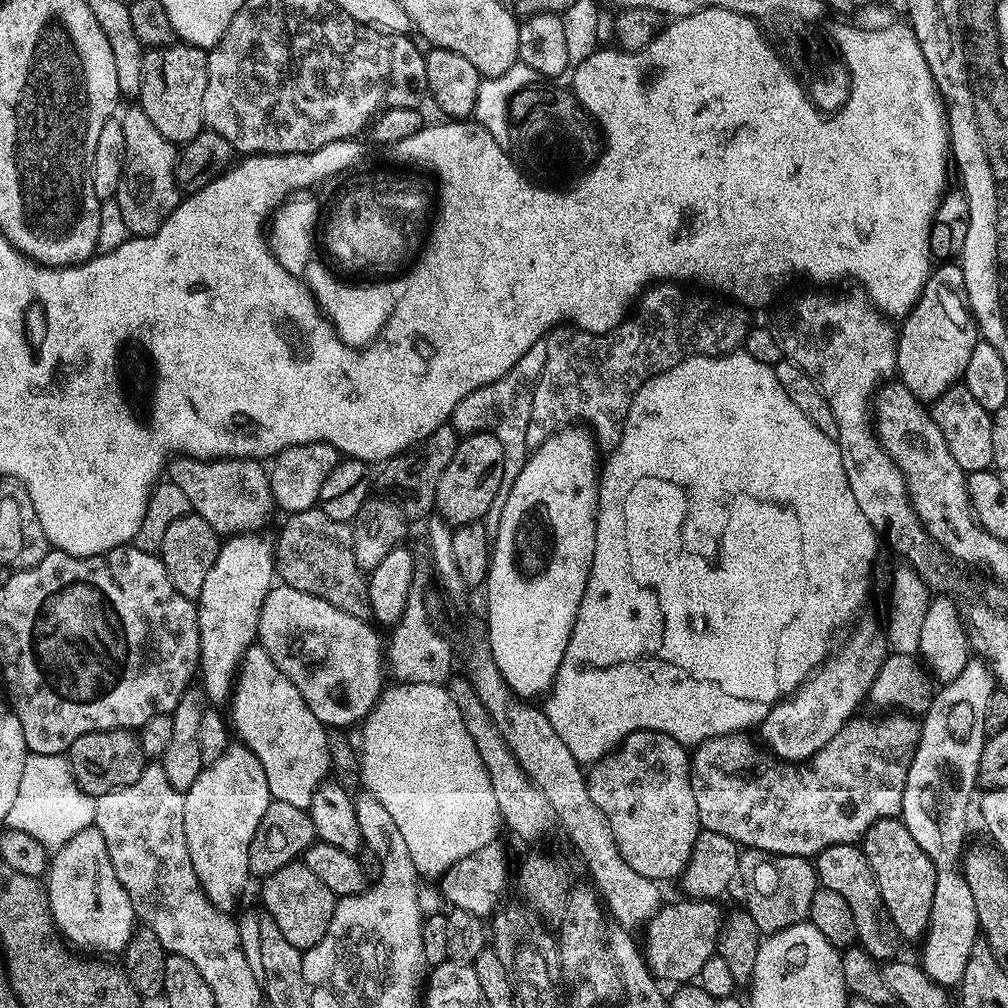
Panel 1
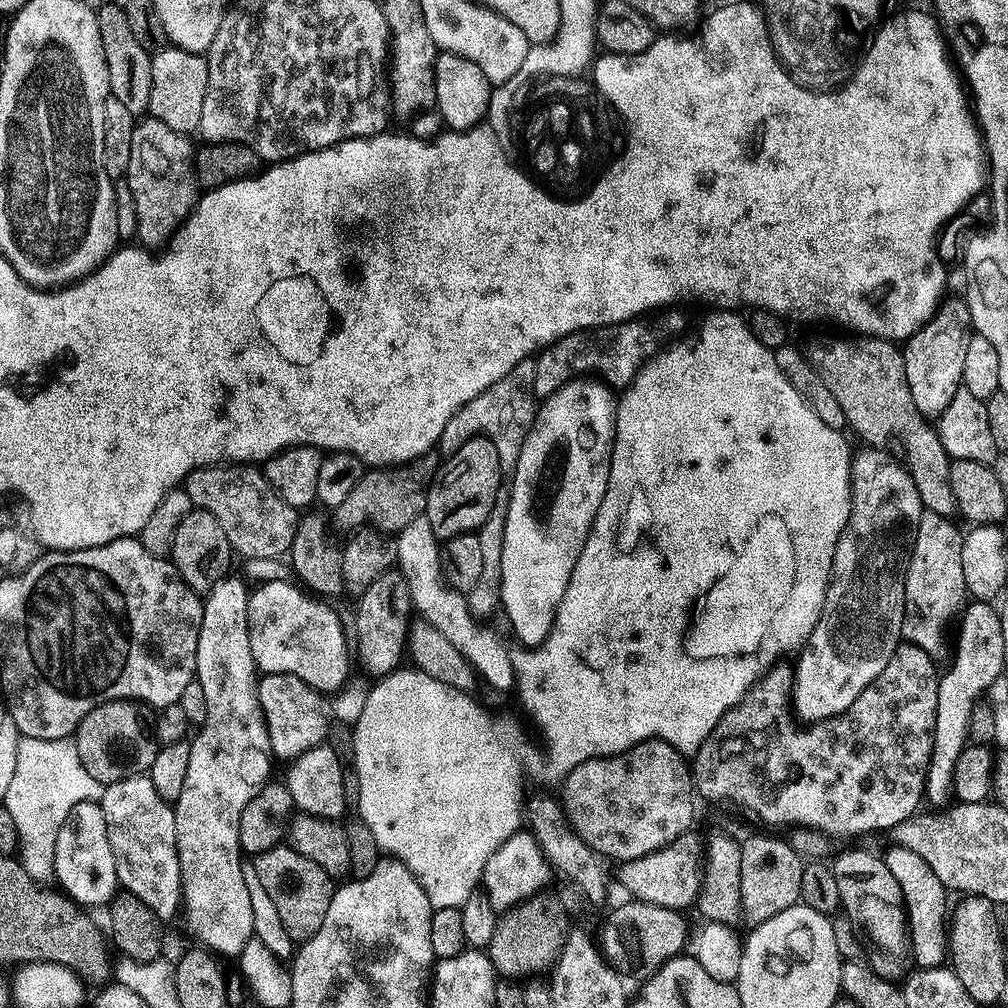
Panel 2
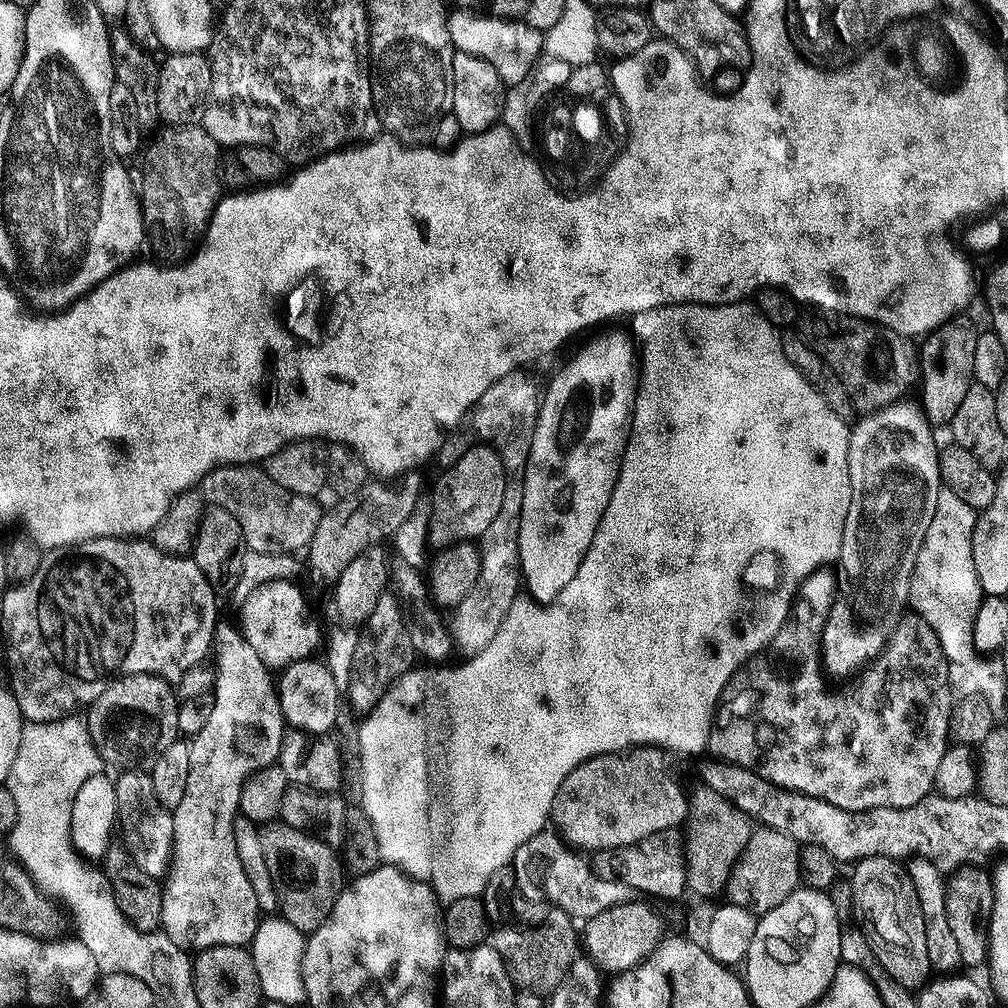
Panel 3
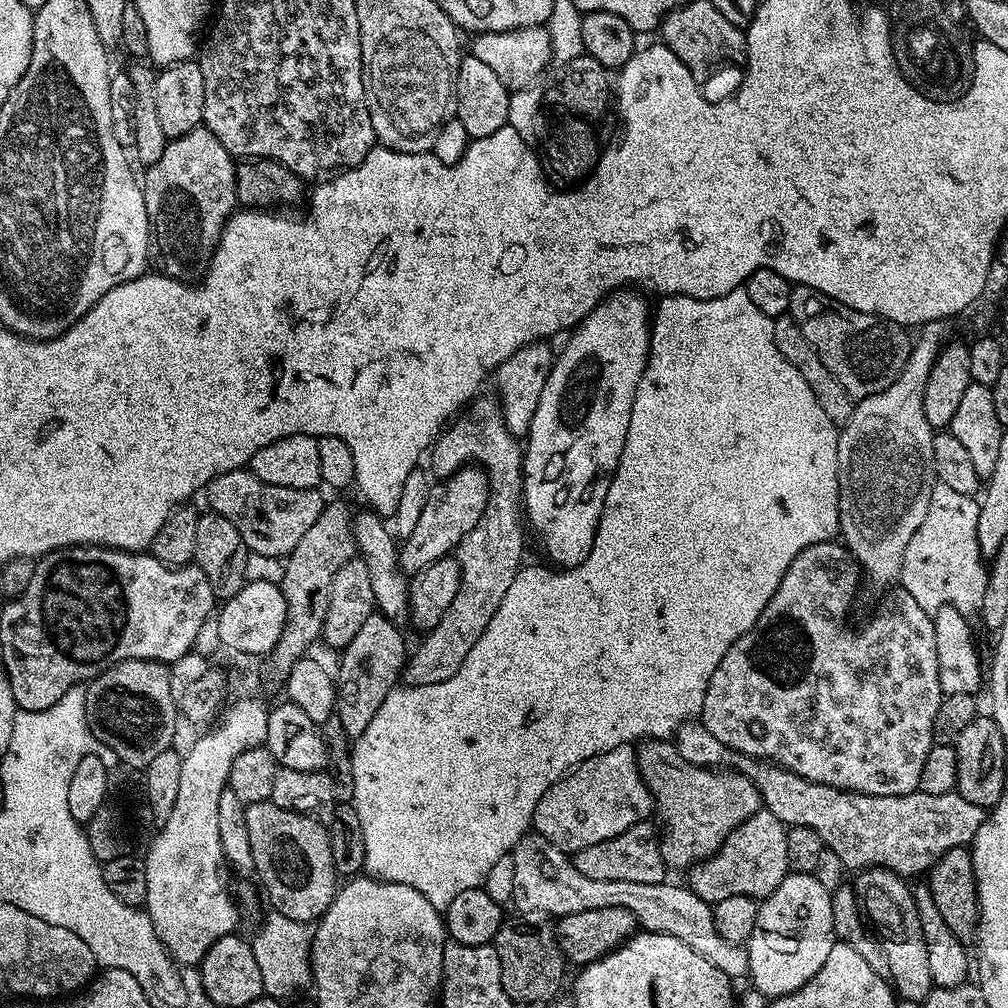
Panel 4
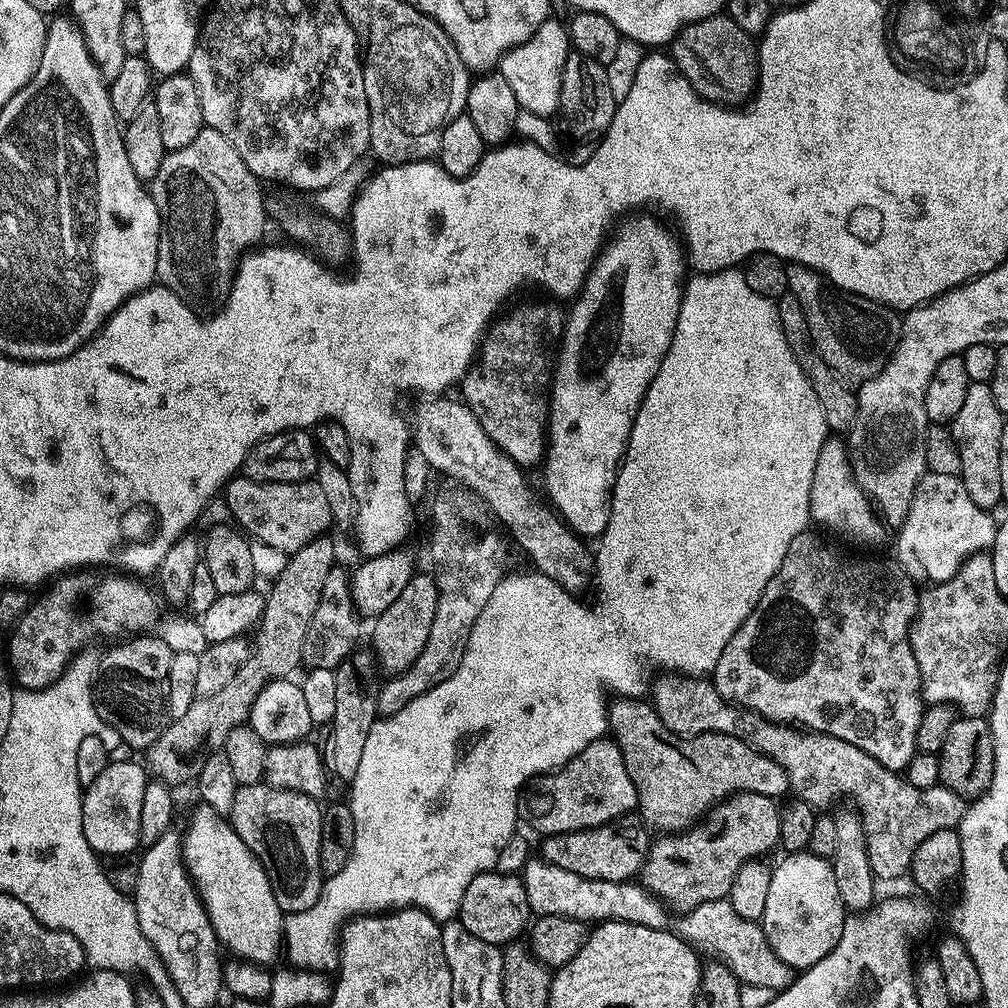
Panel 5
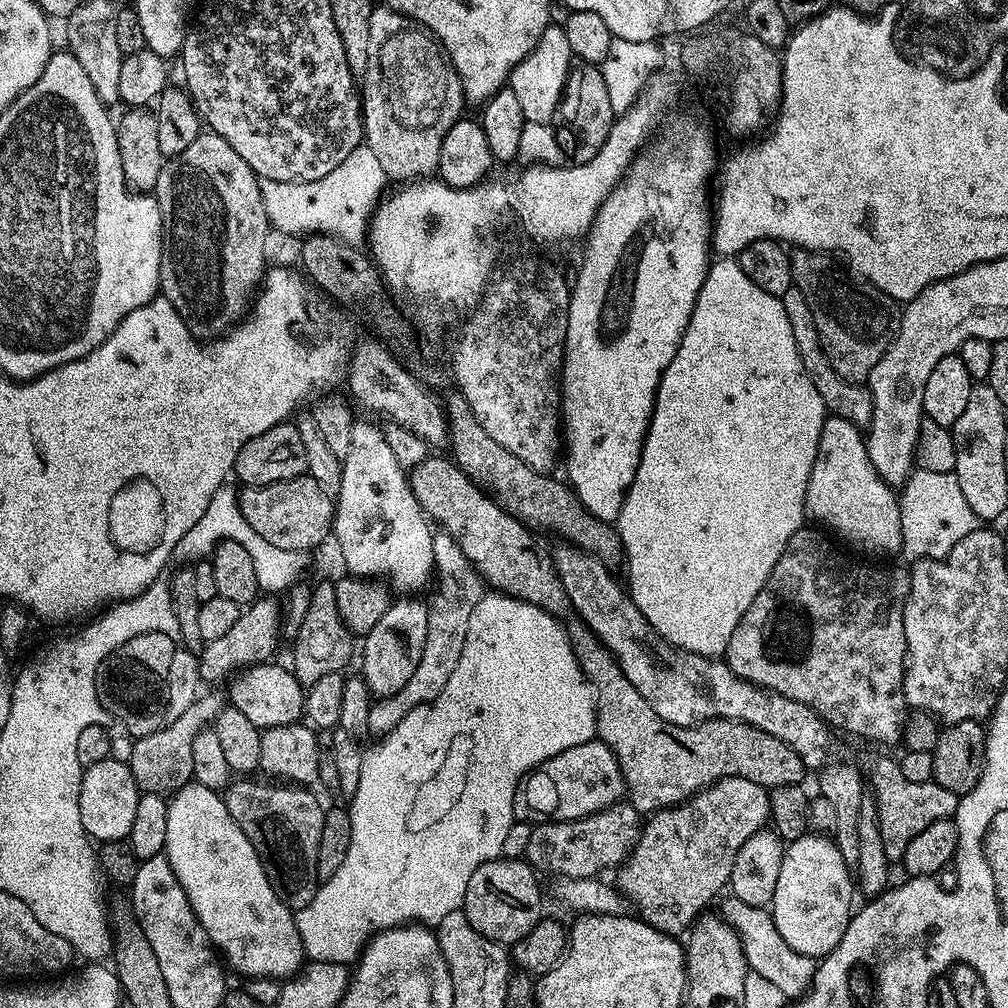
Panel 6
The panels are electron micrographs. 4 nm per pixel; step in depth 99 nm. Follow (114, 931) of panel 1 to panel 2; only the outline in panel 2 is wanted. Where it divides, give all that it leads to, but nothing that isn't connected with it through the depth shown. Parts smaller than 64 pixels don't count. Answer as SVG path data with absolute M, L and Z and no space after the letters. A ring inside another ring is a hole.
M97 801L79 803L67 816L56 838L54 875L61 891L81 907L106 906L115 899L119 880L106 835L105 815Z

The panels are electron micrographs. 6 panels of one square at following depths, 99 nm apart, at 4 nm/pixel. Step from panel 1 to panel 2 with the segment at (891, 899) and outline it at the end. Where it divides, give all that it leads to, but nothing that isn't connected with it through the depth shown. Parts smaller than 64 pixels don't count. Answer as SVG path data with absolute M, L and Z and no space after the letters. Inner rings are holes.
M893 846L888 853L883 853L883 860L894 874L894 882L902 890L904 909L908 915L908 933L912 943L912 958L916 968L939 968L949 955L948 940L950 937L950 906L948 910L948 889L938 882L938 874L918 858L914 850L903 846Z

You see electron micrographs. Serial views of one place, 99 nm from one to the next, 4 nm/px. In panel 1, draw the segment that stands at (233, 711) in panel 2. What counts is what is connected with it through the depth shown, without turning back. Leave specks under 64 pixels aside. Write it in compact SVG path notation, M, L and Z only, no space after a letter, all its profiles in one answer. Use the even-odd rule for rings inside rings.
M260 534L227 537L220 545L218 558L206 574L198 601L198 630L200 631L199 679L204 679L202 691L209 701L227 701L233 695L238 680L240 661L246 650L257 643L258 618L262 602L274 586L274 548ZM243 742L229 743L220 758L205 763L198 778L194 778L194 786L184 793L186 850L190 850L190 862L206 898L219 912L235 913L236 903L250 881L250 842L271 800L266 770Z

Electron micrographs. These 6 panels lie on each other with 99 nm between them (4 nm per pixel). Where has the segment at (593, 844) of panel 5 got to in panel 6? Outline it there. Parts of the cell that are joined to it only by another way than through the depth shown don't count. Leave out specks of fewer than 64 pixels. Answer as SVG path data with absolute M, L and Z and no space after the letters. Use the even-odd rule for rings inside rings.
M621 802L606 806L606 810L598 810L598 814L586 818L546 820L533 825L523 855L537 873L553 872L553 877L565 880L590 880L631 857L632 848L640 837L642 814L634 810L632 804Z

